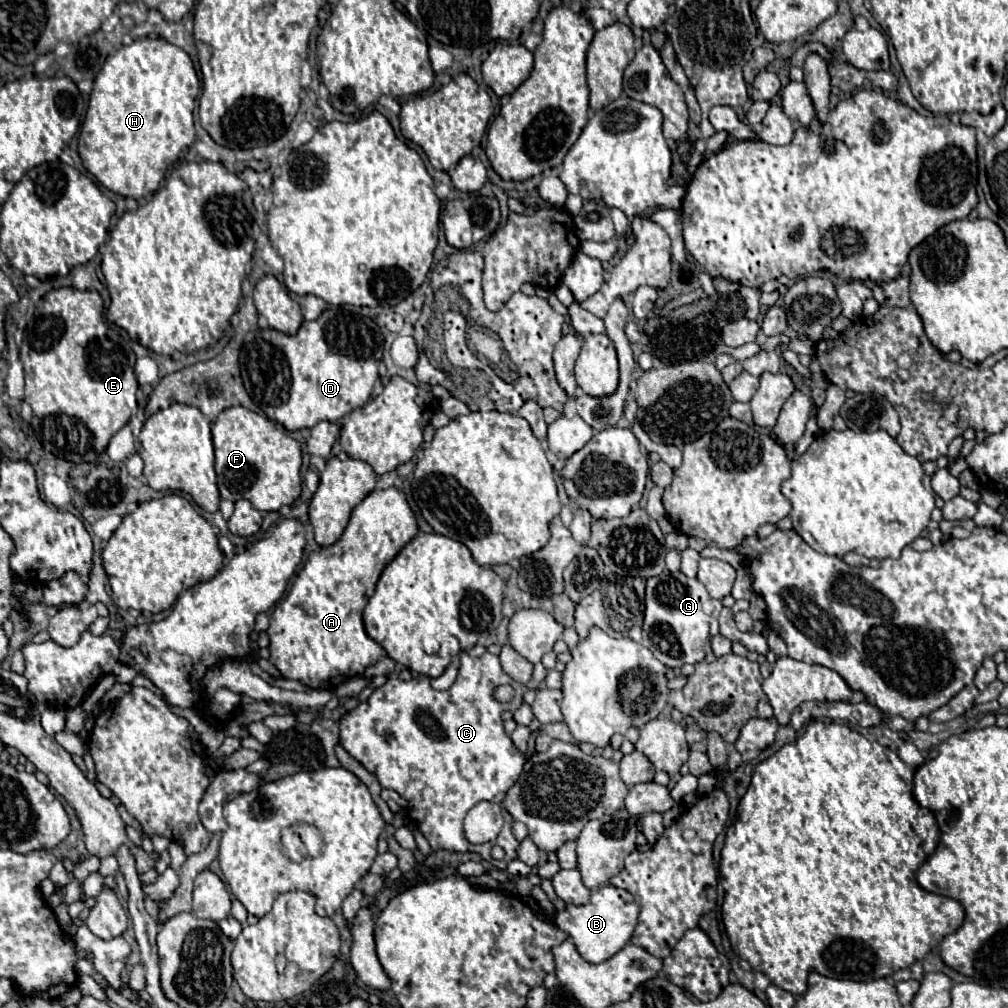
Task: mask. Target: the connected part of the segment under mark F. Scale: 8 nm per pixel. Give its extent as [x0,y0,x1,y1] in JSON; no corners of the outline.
[212,406,302,512]

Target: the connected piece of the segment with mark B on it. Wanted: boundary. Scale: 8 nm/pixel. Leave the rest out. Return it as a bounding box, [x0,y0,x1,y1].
[552,886,640,964]

